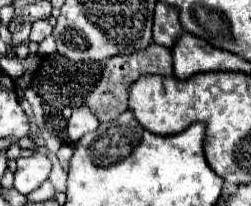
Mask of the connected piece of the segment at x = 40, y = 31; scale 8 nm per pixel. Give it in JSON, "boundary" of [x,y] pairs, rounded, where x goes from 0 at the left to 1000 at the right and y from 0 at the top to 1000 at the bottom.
{"boundary":[[[143,97],[127,107],[127,155],[120,155],[120,194],[127,204],[167,204],[183,175],[199,175],[207,126],[191,117],[191,97]]]}

